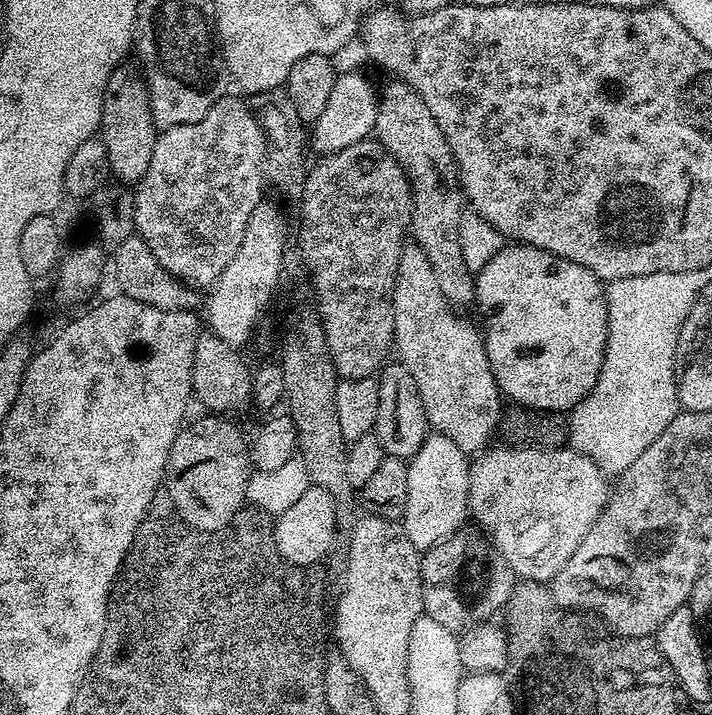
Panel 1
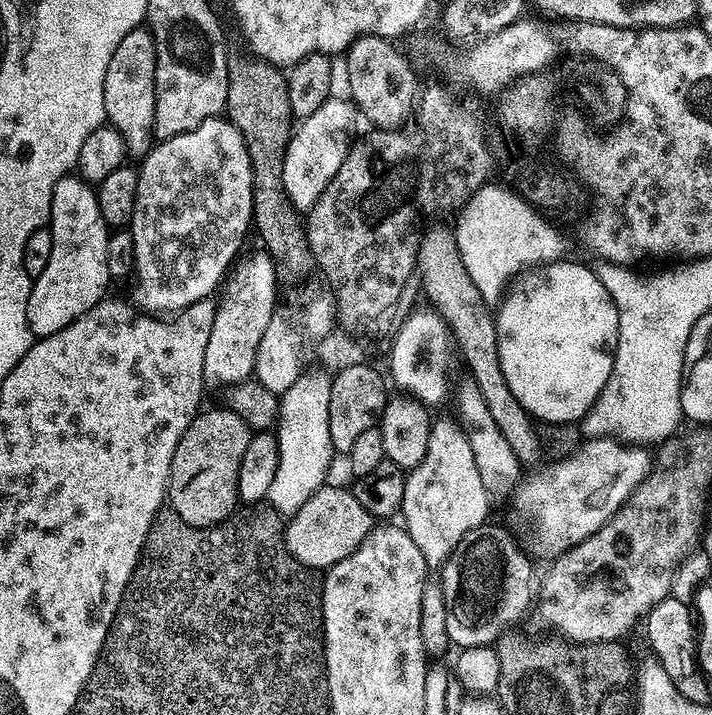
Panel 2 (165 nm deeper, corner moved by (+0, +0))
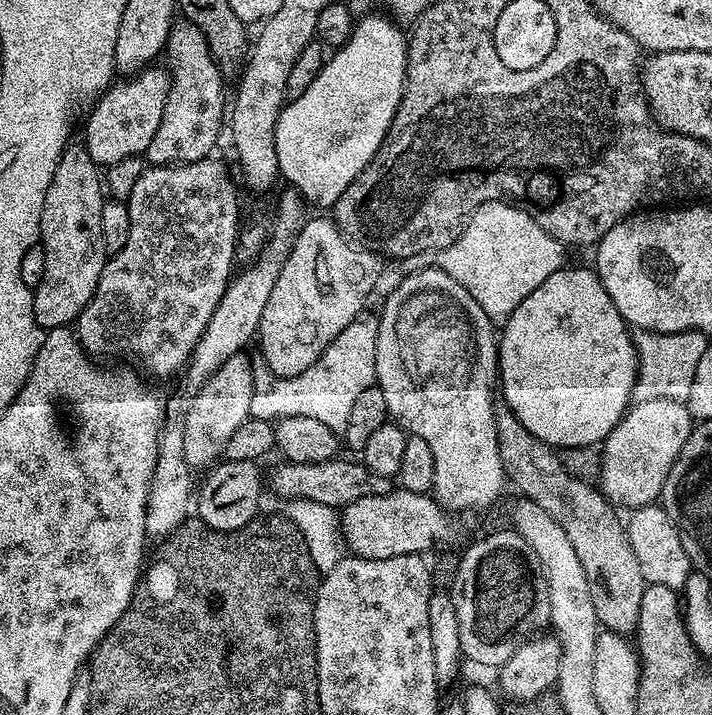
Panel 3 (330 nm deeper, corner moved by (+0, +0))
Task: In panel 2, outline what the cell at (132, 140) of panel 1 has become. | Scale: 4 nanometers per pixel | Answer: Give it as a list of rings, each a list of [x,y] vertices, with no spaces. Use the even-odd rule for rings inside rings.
[[[141,26],[130,30],[110,66],[106,66],[104,83],[104,114],[107,123],[118,129],[124,139],[124,146],[129,157],[143,158],[154,147],[154,110],[156,109],[156,39],[147,27]]]

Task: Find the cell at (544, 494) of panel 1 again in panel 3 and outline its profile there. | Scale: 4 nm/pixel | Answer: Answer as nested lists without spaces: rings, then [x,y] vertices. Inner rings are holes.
[[[641,400],[633,403],[618,422],[618,426],[610,430],[610,434],[602,441],[602,447],[599,449],[598,487],[609,504],[620,510],[623,508],[631,510],[659,501],[666,478],[674,462],[682,455],[682,446],[686,446],[686,438],[690,438],[693,427],[694,421],[688,412],[687,403],[678,400]]]

